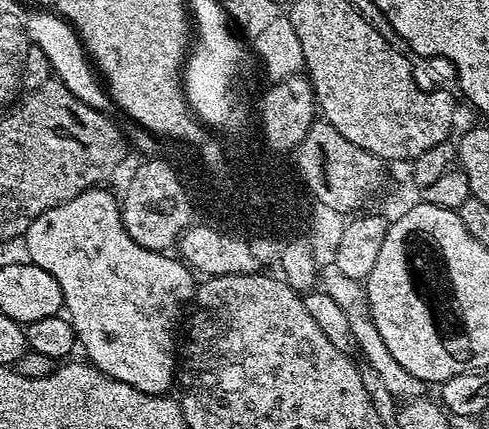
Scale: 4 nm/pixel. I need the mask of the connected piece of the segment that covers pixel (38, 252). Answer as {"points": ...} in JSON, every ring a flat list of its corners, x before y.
{"points":[[105,186,89,188,67,203,39,214,26,230,23,243,31,263,47,270,47,274,59,282,65,299,64,311,73,324,80,351,85,351,84,359,103,374,127,382,127,386,135,386,135,390,143,390,143,394,164,396,175,384,179,336,173,331,181,311,184,308,186,311,195,295,195,276,189,265,176,255,139,246,139,242,127,234,118,197,113,197,107,189]]}

